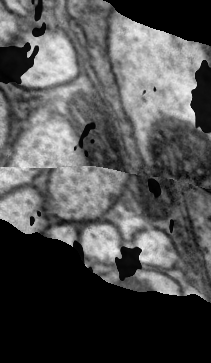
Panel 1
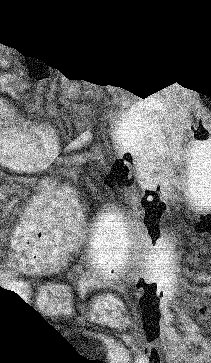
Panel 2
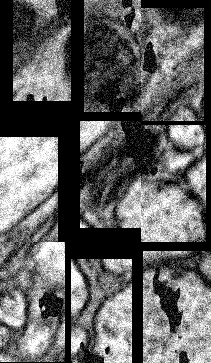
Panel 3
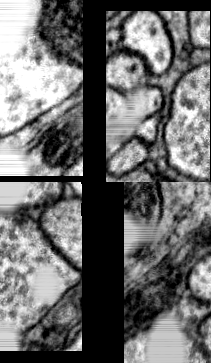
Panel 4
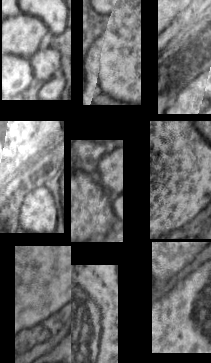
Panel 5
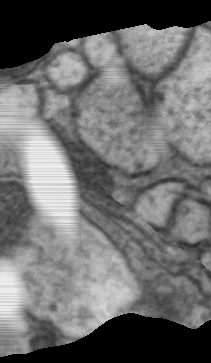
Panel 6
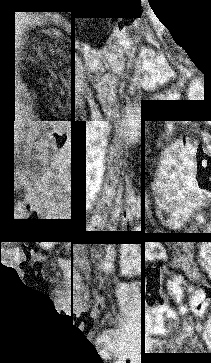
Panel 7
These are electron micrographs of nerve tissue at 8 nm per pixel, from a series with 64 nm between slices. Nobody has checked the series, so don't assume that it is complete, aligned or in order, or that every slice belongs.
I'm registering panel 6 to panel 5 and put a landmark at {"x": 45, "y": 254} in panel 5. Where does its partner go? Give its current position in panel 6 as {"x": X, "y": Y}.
{"x": 54, "y": 258}

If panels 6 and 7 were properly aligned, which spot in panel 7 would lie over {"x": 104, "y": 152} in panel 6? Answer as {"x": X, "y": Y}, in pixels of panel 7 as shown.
{"x": 159, "y": 180}

